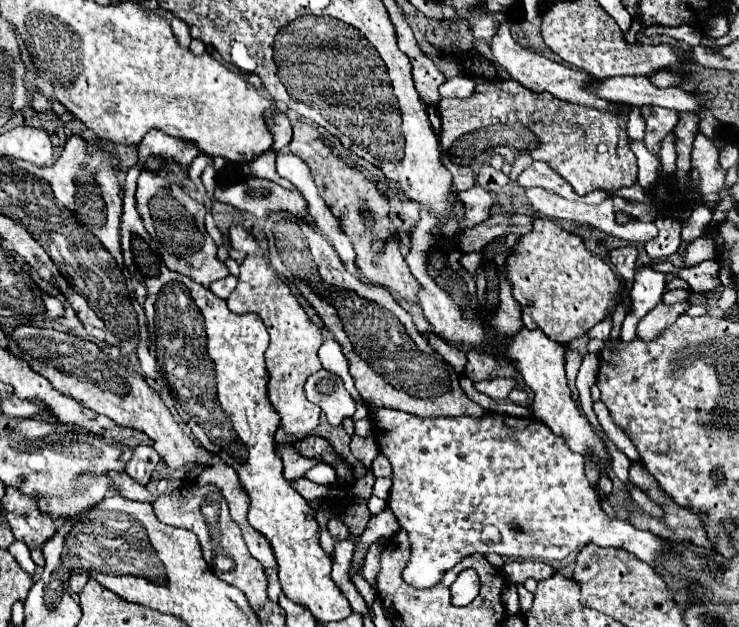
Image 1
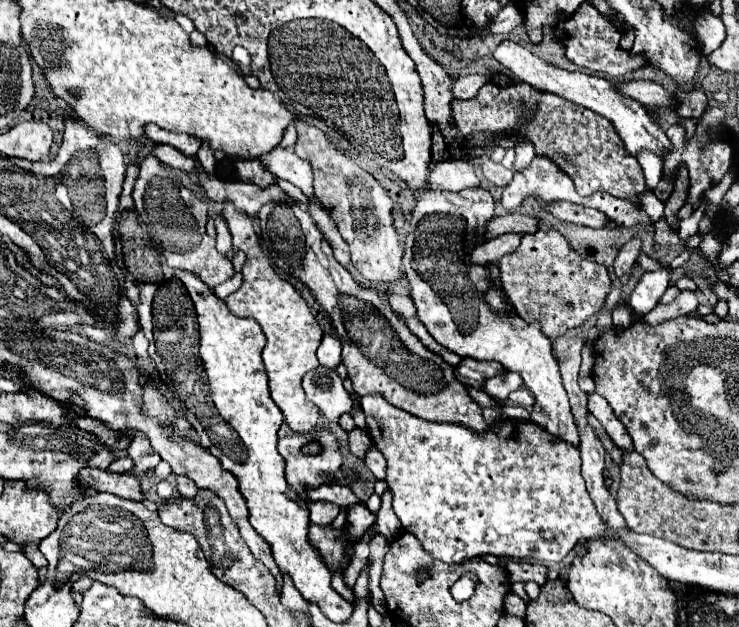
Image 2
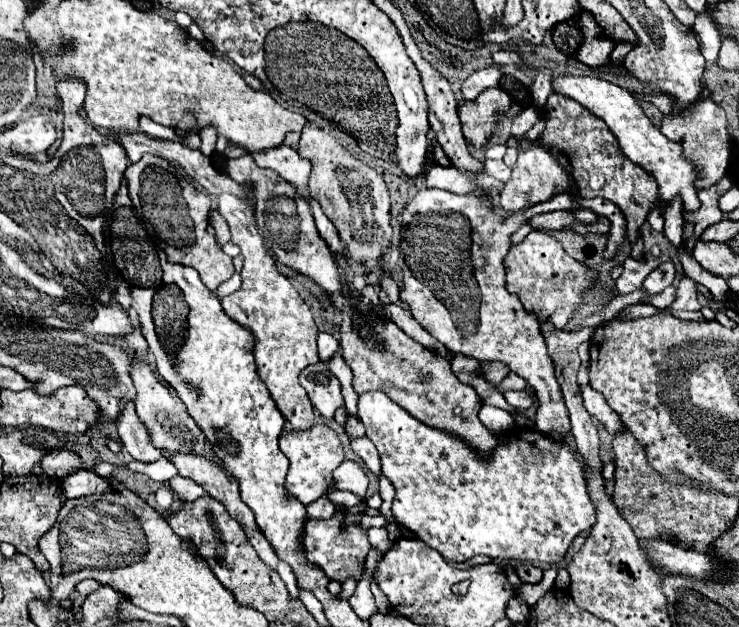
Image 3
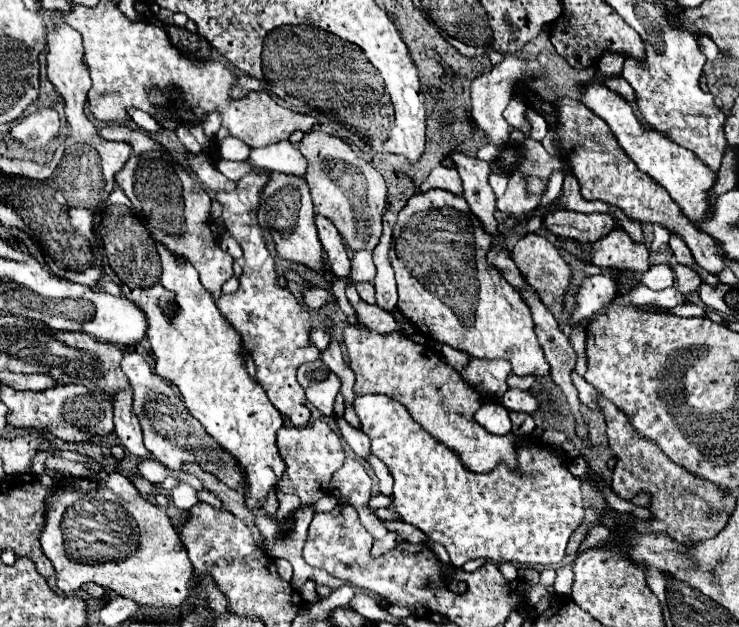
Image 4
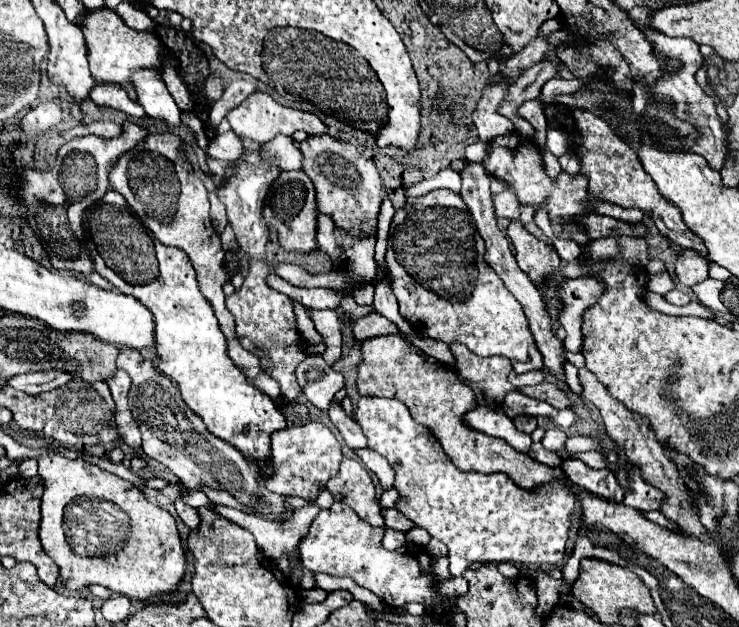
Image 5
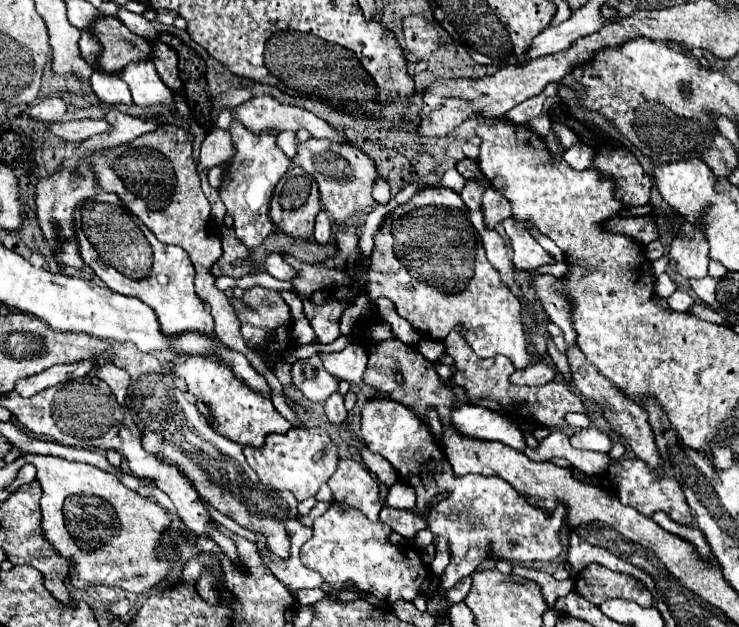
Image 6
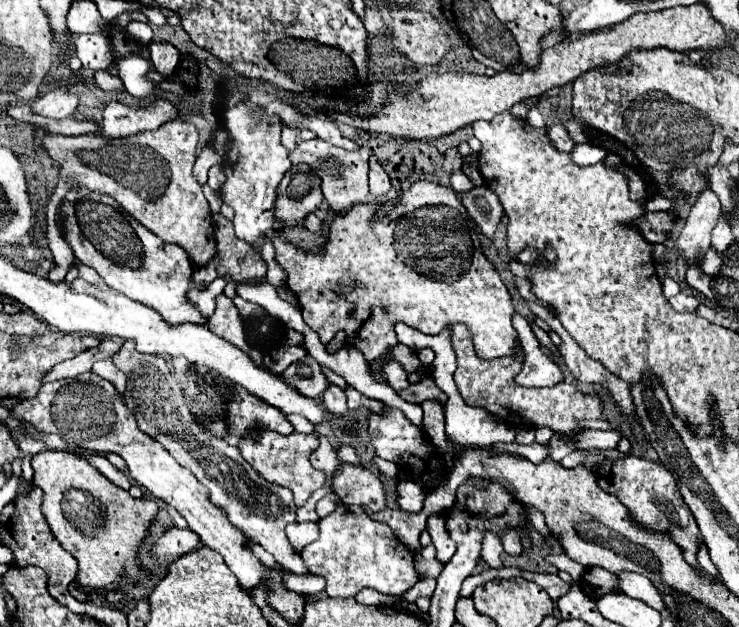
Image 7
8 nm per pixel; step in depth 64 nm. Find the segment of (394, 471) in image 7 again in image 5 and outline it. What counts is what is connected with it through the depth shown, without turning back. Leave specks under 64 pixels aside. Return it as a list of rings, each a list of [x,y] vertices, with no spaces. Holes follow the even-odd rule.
[[[360,448],[360,452],[356,452],[356,454],[358,454],[358,458],[364,462],[364,466],[378,476],[380,486],[382,486],[384,490],[388,490],[388,488],[394,486],[394,470],[392,470],[392,466],[386,462],[384,456],[380,456],[378,452],[374,452],[374,450],[370,450],[370,448]]]

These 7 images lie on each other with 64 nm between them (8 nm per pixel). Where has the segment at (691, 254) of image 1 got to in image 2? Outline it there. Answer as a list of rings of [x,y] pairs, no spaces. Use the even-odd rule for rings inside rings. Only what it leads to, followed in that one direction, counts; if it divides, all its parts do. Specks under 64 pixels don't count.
[[[706,234],[704,240],[702,240],[702,244],[698,248],[700,248],[700,252],[704,254],[704,257],[710,257],[712,254],[716,256],[716,252],[722,250],[722,244],[718,240],[714,240],[710,234]]]

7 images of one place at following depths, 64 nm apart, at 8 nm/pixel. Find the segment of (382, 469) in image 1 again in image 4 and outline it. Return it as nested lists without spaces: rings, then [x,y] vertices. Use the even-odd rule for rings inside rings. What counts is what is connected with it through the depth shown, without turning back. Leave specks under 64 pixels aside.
[[[334,414],[334,420],[336,420],[338,428],[340,428],[342,438],[344,438],[346,444],[352,448],[352,452],[358,454],[360,458],[366,458],[366,456],[370,454],[370,440],[368,440],[368,436],[366,436],[362,430],[350,426],[350,424],[344,420],[344,416],[336,416],[336,414]]]

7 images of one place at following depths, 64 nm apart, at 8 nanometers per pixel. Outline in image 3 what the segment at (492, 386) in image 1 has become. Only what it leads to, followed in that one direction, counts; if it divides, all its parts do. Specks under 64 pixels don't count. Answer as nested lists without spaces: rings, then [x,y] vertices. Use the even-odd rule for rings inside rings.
[[[510,372],[508,376],[506,376],[506,380],[502,380],[500,382],[500,386],[498,386],[498,392],[508,392],[508,390],[524,390],[528,386],[528,382],[524,380],[524,378],[520,378],[520,376],[516,376],[514,372]]]

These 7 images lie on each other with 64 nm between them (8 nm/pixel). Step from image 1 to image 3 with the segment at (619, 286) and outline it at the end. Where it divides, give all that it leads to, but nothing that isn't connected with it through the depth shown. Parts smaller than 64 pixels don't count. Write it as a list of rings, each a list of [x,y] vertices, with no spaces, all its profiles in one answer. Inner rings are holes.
[[[530,232],[522,242],[514,244],[504,258],[504,266],[508,292],[518,294],[526,310],[534,312],[540,320],[552,320],[556,328],[566,326],[584,290],[594,284],[592,270],[568,256],[562,244],[544,232]]]

